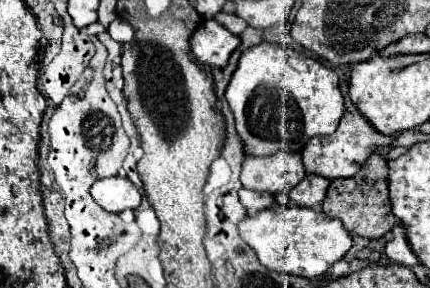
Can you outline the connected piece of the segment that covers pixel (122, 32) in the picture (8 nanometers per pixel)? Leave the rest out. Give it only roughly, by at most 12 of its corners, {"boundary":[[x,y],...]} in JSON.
{"boundary":[[113,20],[109,34],[117,42],[131,42],[135,30],[125,20]]}

